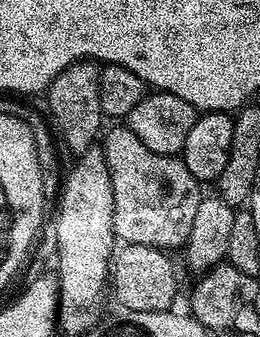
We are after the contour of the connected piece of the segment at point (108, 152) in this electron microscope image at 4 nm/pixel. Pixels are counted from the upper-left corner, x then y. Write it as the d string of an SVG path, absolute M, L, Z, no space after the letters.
M126 126L107 132L108 129L103 133L102 147L114 190L112 217L117 241L165 250L183 249L190 230L194 230L194 217L202 199L201 181L186 170L183 159L154 154Z

